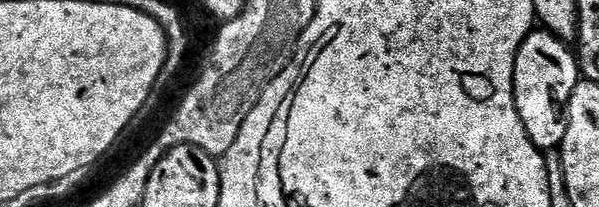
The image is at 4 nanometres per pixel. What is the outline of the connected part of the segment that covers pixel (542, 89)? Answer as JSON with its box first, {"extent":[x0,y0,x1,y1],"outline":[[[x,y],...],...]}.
{"extent":[515,28,581,151],"outline":[[[536,28],[519,45],[515,61],[515,103],[529,132],[529,140],[541,151],[559,150],[567,131],[567,102],[573,88],[581,81],[577,54],[568,43],[562,42],[545,28]]]}

